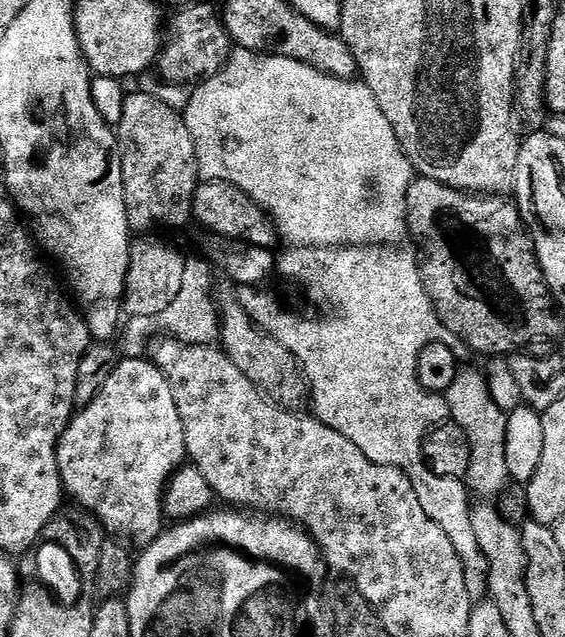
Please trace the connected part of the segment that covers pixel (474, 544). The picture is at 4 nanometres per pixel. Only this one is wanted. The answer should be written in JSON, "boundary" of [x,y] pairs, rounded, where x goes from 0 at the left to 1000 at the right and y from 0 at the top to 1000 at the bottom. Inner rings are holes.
{"boundary":[[[416,72],[409,78],[407,94],[381,118],[356,126],[338,141],[336,157],[326,173],[326,185],[343,217],[343,228],[350,234],[350,273],[359,283],[388,281],[418,289],[444,309],[446,316],[457,319],[480,344],[487,338],[527,338],[527,369],[556,369],[556,381],[570,381],[570,407],[598,407],[598,419],[605,419],[605,432],[598,432],[598,444],[584,444],[584,425],[577,425],[577,444],[570,444],[570,457],[577,457],[577,479],[584,480],[586,488],[579,491],[577,501],[566,502],[565,507],[556,501],[533,501],[531,496],[504,488],[492,477],[488,465],[464,457],[471,454],[427,452],[428,477],[465,520],[488,529],[488,535],[496,535],[503,542],[503,548],[515,551],[531,567],[535,582],[542,589],[545,626],[552,639],[556,633],[554,656],[595,673],[595,680],[602,680],[602,686],[616,686],[616,692],[623,692],[623,699],[630,699],[630,705],[637,705],[637,711],[644,711],[644,717],[651,717],[651,724],[658,724],[665,730],[699,733],[724,749],[736,768],[736,780],[743,786],[743,793],[750,793],[750,805],[758,805],[758,812],[765,818],[772,818],[772,824],[779,824],[779,830],[786,830],[786,838],[800,848],[807,868],[814,868],[814,881],[821,887],[821,918],[828,918],[828,937],[834,943],[858,942],[865,925],[865,884],[858,878],[857,868],[851,867],[850,854],[842,849],[841,832],[835,830],[835,812],[832,810],[835,777],[816,750],[791,749],[788,744],[765,739],[750,725],[750,697],[756,681],[796,658],[789,622],[773,614],[750,611],[750,604],[743,604],[736,586],[736,567],[743,548],[750,548],[750,542],[759,538],[789,538],[793,548],[800,548],[800,554],[812,567],[834,562],[835,553],[827,538],[814,535],[814,529],[807,529],[807,523],[800,523],[791,513],[782,512],[779,498],[768,490],[765,473],[747,446],[747,432],[740,427],[738,399],[722,386],[719,305],[726,287],[736,279],[736,270],[726,257],[726,248],[712,239],[712,229],[704,224],[704,217],[687,184],[680,184],[680,171],[673,171],[673,159],[665,159],[658,140],[646,127],[635,127],[632,122],[604,124],[595,118],[582,118],[581,113],[563,111],[552,102],[533,99],[517,89],[464,86],[457,80],[441,80]]]}

